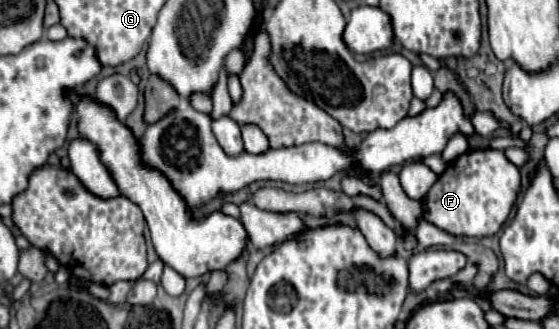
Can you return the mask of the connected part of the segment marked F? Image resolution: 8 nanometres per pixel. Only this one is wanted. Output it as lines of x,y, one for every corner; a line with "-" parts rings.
468,151
448,165
448,169
438,177
438,181
424,197
422,205
426,211
426,219
446,233
490,237
508,219
510,209
520,193
520,187
520,169
510,163
502,151

